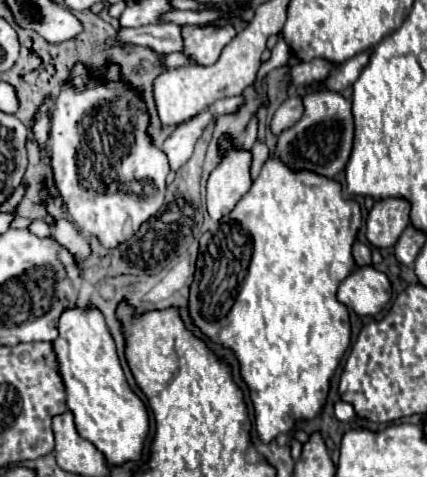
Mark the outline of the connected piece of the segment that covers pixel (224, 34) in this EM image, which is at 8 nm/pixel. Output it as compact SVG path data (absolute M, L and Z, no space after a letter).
M226 26L220 30L214 28L182 28L184 36L184 52L194 58L198 64L214 64L222 52L222 48L236 36L234 26Z

